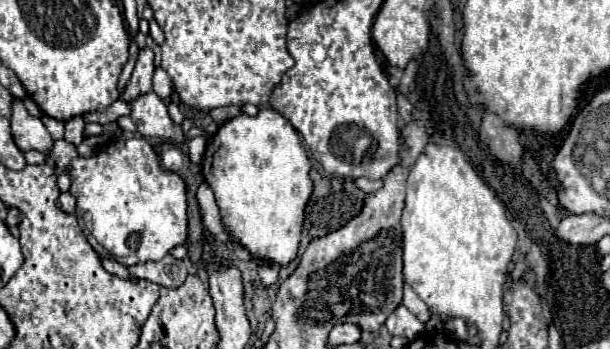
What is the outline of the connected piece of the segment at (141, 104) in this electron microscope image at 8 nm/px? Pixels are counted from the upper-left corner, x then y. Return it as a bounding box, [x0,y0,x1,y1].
[130,91,182,141]

